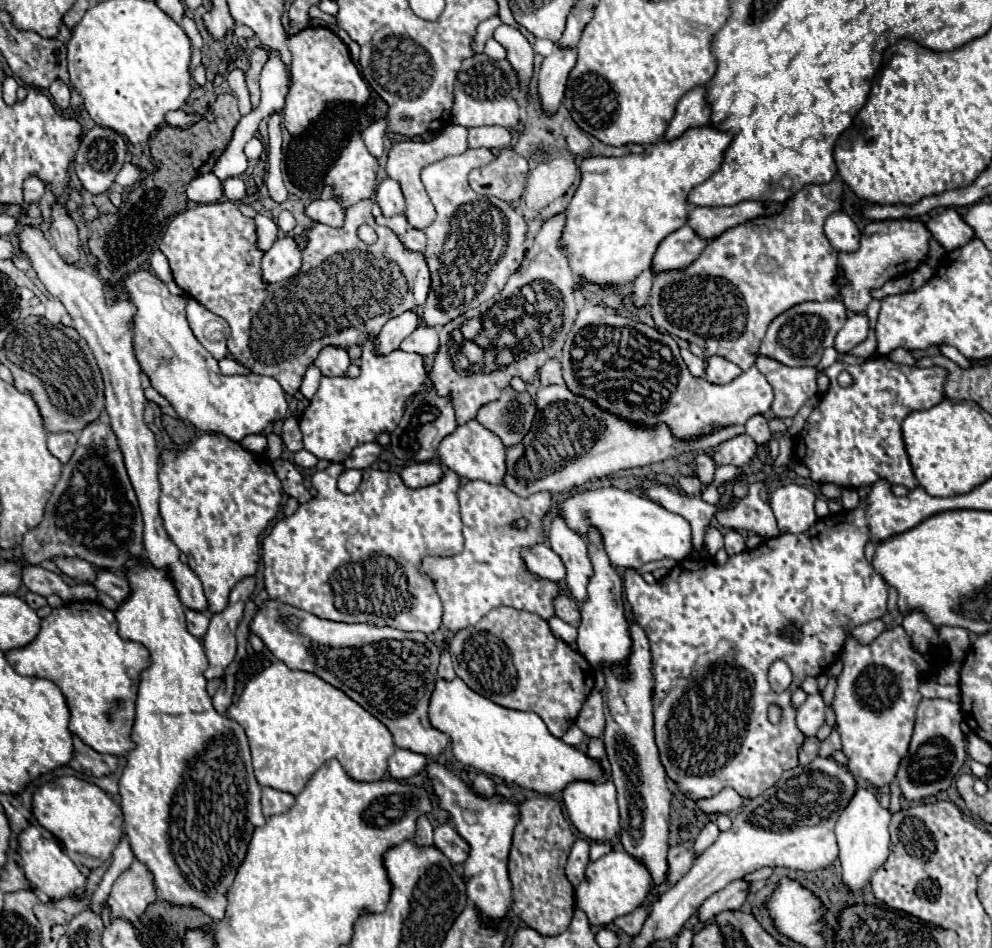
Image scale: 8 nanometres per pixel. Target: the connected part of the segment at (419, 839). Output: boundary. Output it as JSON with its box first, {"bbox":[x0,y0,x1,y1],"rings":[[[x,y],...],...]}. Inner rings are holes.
{"bbox":[413,815,433,845],"rings":[[[421,815],[417,819],[417,835],[413,839],[417,845],[431,845],[433,843],[433,827],[427,819],[427,815]]]}

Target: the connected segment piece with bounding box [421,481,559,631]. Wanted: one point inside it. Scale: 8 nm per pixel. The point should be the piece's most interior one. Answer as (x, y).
(486, 574)

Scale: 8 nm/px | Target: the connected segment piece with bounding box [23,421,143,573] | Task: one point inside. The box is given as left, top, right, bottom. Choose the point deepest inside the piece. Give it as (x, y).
(92, 513)

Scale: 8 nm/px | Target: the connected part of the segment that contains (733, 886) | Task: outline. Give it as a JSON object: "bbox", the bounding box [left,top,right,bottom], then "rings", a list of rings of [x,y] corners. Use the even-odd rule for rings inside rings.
{"bbox":[699,879,751,921],"rings":[[[737,879],[731,881],[725,889],[713,893],[701,907],[699,907],[699,919],[707,921],[713,919],[717,913],[721,911],[735,911],[741,909],[741,905],[745,903],[747,895],[749,895],[749,887],[751,883],[747,879]]]}

